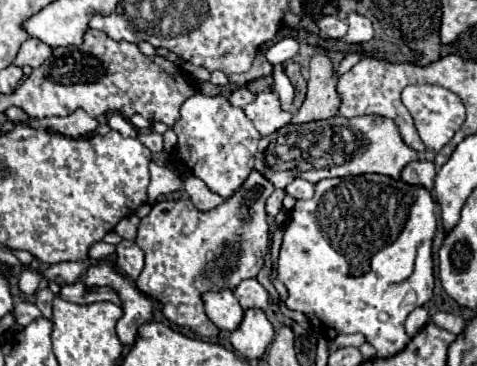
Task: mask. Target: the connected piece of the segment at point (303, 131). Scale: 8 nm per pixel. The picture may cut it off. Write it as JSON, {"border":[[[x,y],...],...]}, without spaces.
{"border":[[[374,115],[362,117],[332,117],[304,125],[288,123],[282,129],[258,141],[254,169],[260,171],[274,187],[284,189],[296,177],[318,183],[328,177],[346,177],[362,173],[382,173],[398,179],[406,163],[418,159],[418,153],[404,145],[394,121]]]}

